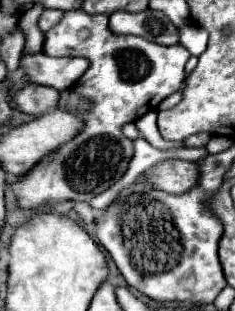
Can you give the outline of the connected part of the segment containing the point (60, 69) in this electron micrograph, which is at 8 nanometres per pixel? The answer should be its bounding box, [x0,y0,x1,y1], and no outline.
[20,53,88,91]

